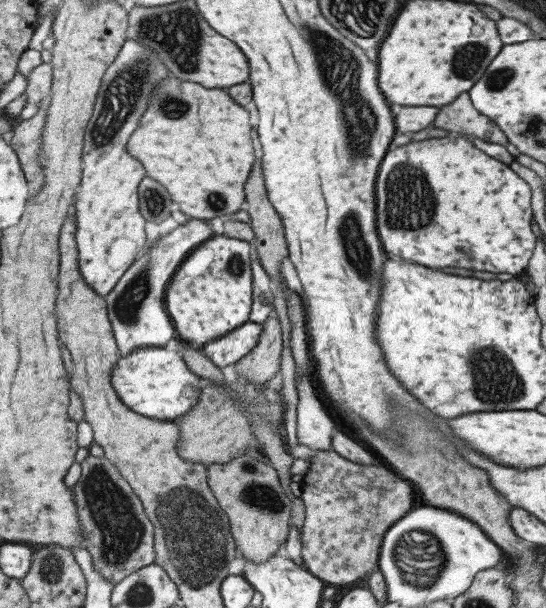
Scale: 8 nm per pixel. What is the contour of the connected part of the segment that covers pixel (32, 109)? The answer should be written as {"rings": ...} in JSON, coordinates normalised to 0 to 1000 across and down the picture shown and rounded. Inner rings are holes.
{"rings":[[[79,102],[60,112],[60,115],[55,115],[51,132],[48,169],[37,184],[44,199],[70,186],[71,168],[93,153],[95,107],[92,102]]]}

